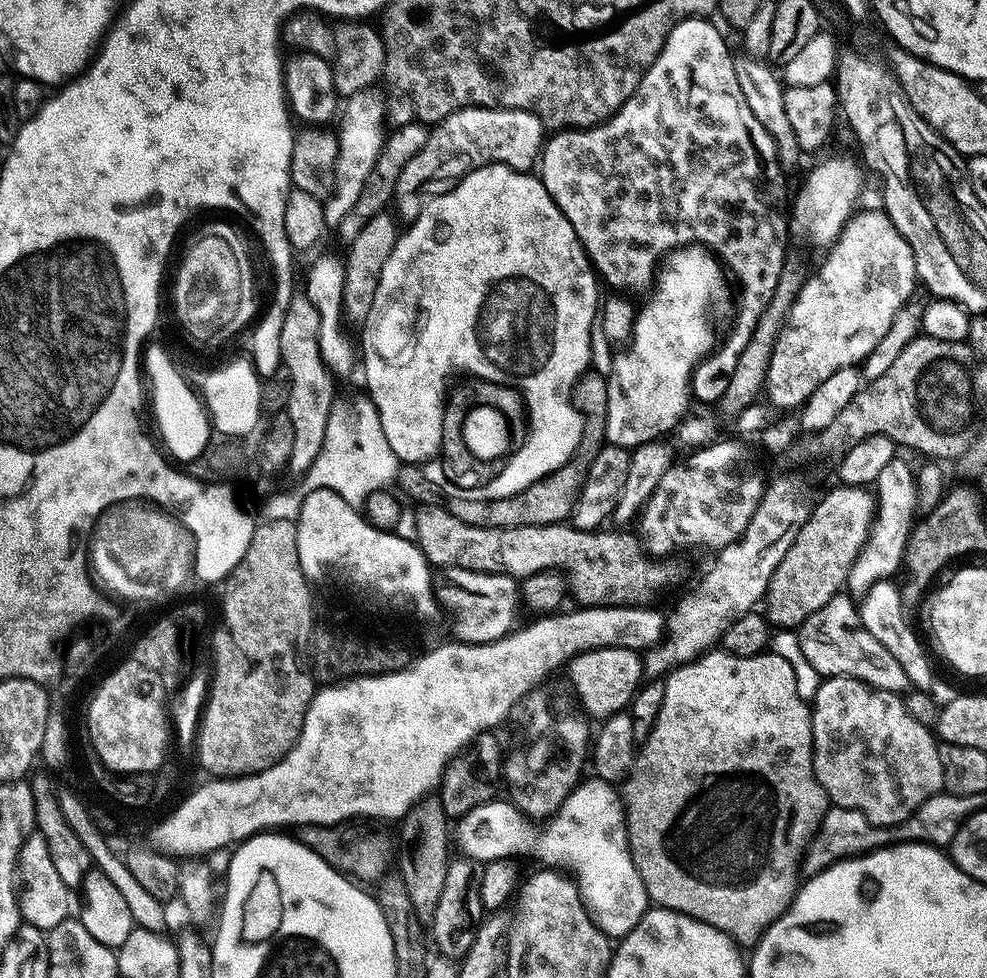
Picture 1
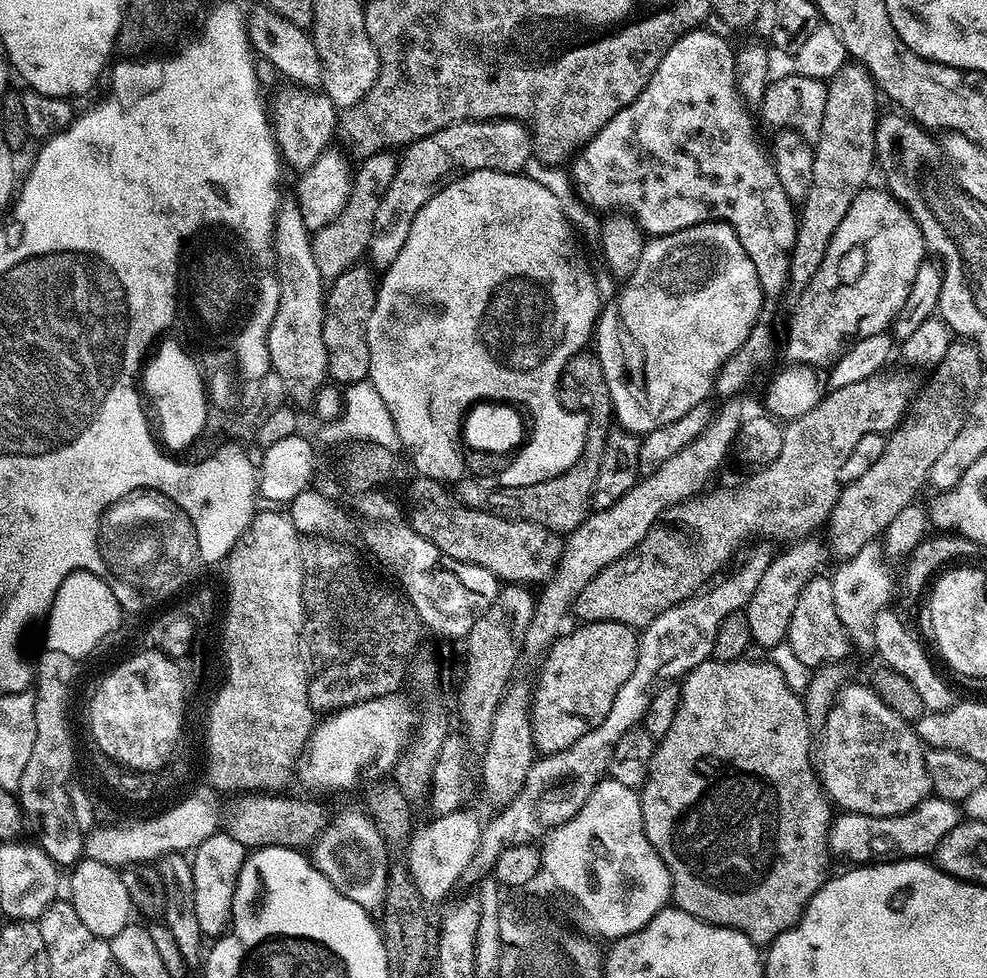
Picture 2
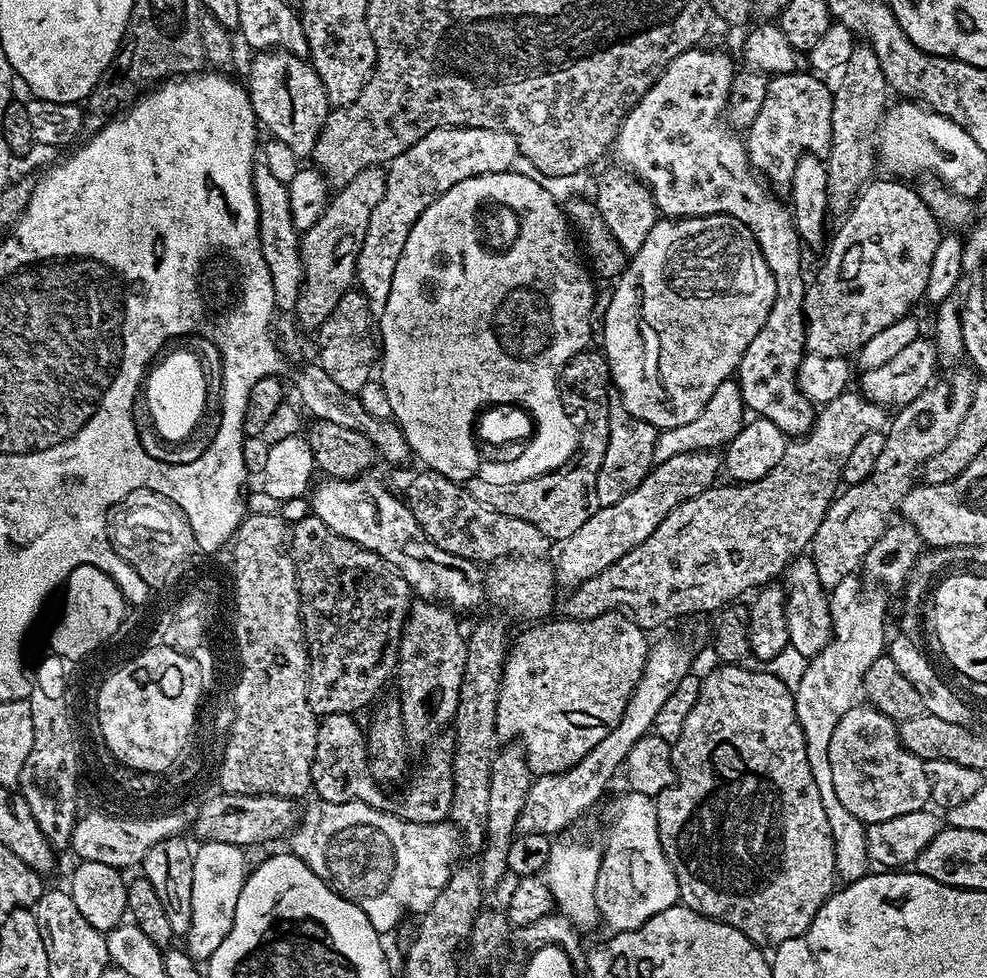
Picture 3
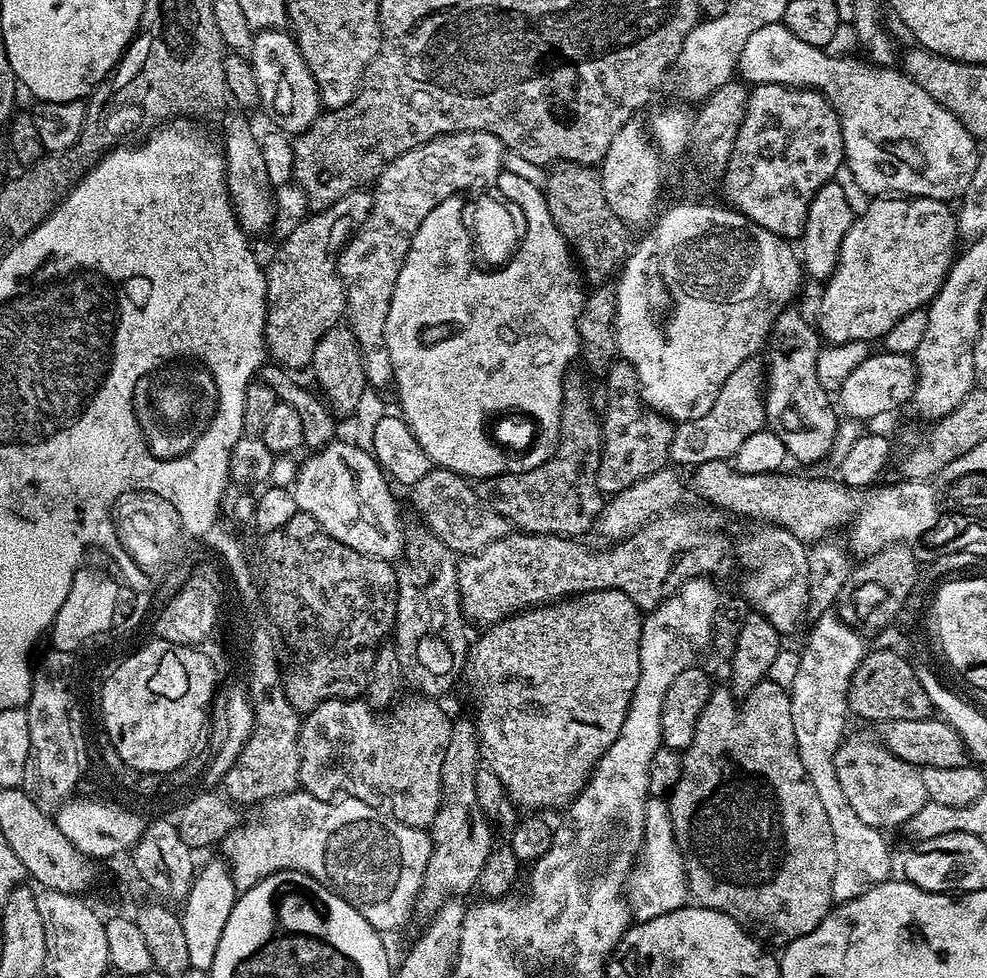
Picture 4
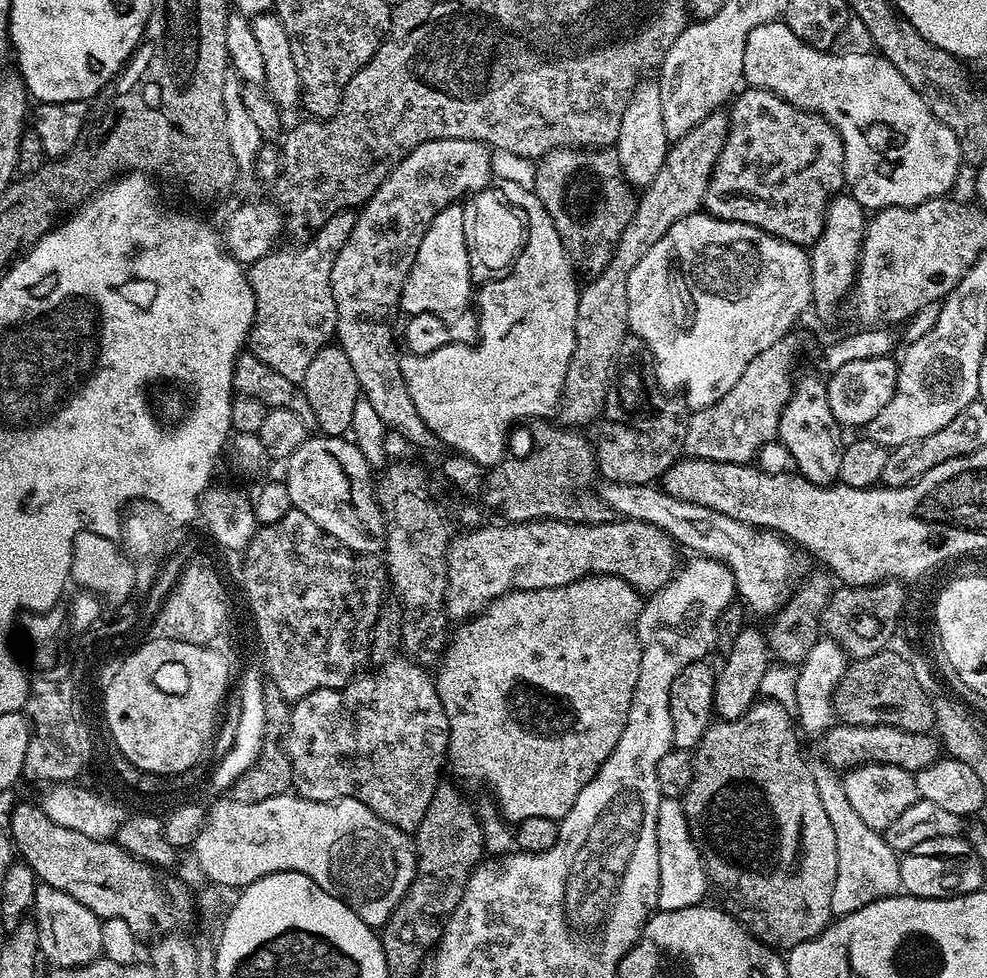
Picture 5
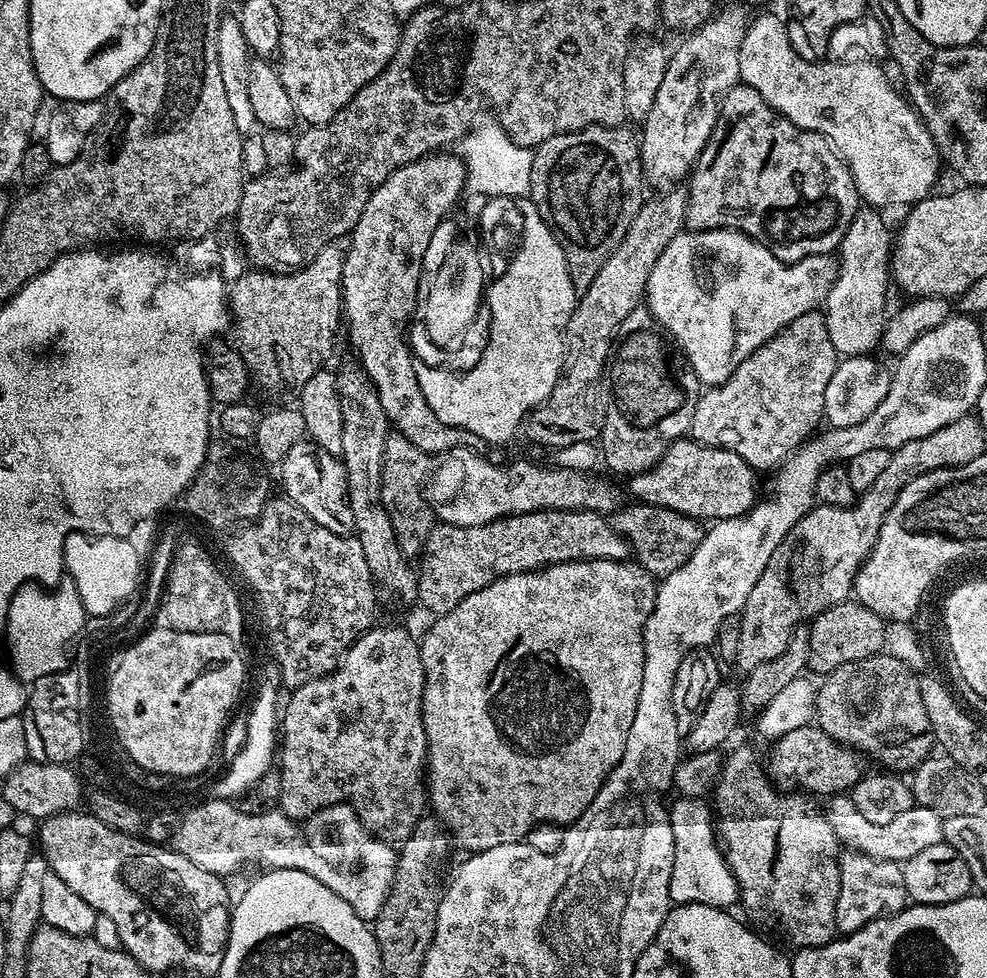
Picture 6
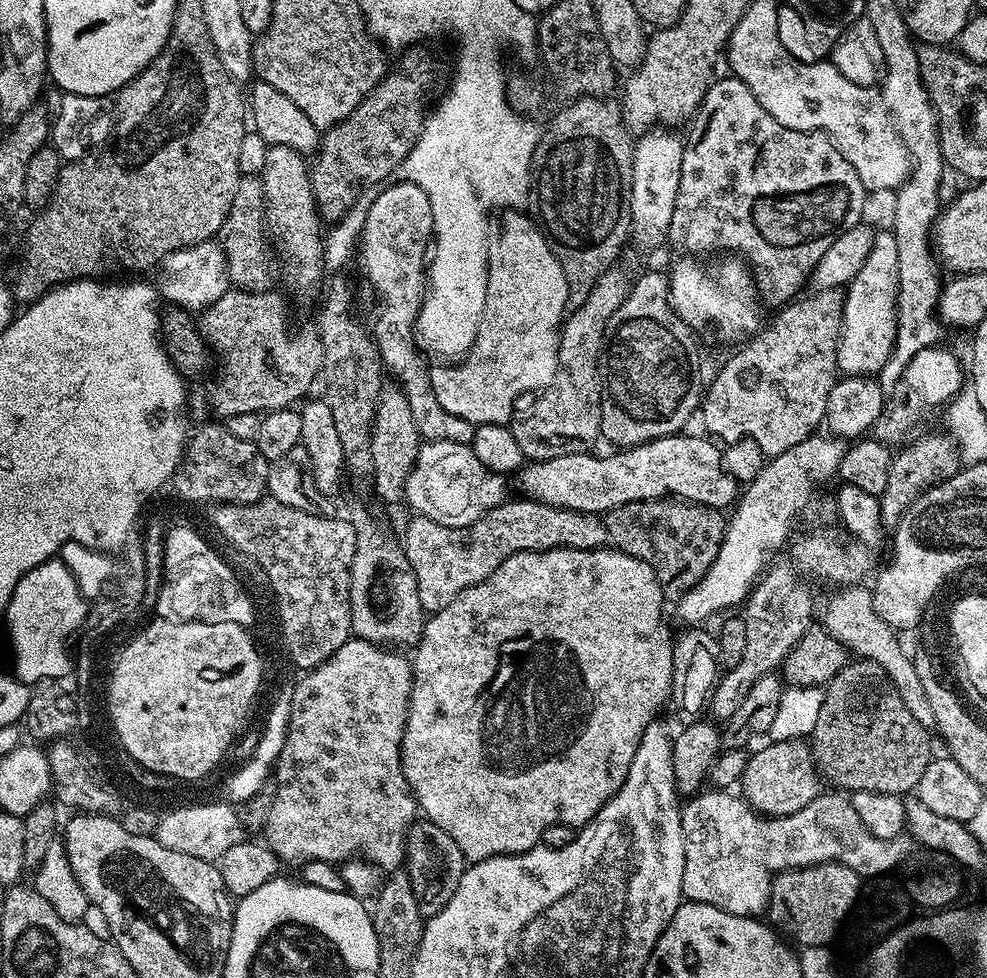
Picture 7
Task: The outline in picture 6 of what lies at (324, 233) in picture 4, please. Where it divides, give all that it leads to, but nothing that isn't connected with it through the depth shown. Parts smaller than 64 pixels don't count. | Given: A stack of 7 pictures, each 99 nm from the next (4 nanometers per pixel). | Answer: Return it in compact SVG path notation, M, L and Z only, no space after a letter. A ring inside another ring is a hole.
M333 242L313 258L305 268L286 274L246 270L237 280L231 281L227 289L228 311L230 313L230 343L242 354L251 383L256 384L268 396L281 396L288 402L299 397L302 386L314 378L332 356L332 343L336 340L336 323L342 320L340 279L344 265L345 249Z

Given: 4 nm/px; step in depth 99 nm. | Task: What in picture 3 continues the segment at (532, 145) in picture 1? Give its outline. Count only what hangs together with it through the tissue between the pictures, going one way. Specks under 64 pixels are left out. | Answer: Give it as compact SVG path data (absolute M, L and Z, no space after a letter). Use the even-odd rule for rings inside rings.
M439 128L430 130L426 138L414 142L410 150L398 154L386 165L386 190L382 194L382 202L374 206L374 214L370 214L370 226L366 226L366 238L362 238L362 246L356 255L355 283L358 291L368 300L369 313L379 314L386 306L386 298L390 298L390 282L394 282L394 270L398 266L398 258L402 258L402 250L406 250L406 238L410 238L410 230L414 222L425 212L450 186L458 186L471 176L481 176L491 172L506 172L515 165L518 149L512 133L502 130L486 130L485 128Z

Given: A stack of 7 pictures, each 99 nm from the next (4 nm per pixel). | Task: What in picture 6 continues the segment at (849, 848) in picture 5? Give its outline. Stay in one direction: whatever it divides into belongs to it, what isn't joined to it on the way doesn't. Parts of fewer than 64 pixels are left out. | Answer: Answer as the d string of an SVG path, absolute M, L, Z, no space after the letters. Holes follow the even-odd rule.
M855 850L841 851L839 858L840 889L834 918L841 933L857 932L863 924L909 907L908 891L904 885L904 869L901 865L875 860Z

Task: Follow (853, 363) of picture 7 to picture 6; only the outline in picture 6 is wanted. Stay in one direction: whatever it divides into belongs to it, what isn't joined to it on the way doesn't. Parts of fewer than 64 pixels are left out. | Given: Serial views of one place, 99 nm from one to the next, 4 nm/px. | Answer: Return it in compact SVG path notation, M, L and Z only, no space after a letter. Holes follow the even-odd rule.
M861 210L850 222L846 234L842 238L838 249L838 267L836 269L836 281L832 283L832 289L828 291L828 299L822 305L825 329L829 331L830 342L834 350L844 358L850 356L867 356L873 350L872 347L881 343L881 336L886 323L884 314L884 295L890 288L890 261L894 247L894 236L888 233L884 220L879 211Z

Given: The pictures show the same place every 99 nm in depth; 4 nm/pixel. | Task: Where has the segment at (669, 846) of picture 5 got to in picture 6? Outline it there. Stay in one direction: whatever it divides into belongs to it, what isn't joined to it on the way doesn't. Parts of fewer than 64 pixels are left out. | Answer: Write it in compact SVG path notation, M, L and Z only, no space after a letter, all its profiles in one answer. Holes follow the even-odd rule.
M676 798L670 804L668 821L674 830L674 870L670 870L670 901L678 904L705 904L711 908L731 909L738 900L738 885L732 869L728 867L725 853L716 845L717 833L714 831L714 812L711 807L704 805L703 799Z

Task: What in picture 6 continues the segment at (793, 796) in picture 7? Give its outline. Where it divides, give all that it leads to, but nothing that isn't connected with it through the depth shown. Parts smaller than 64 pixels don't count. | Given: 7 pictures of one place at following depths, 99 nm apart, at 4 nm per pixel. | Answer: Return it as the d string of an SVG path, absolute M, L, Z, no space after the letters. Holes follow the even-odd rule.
M815 723L789 730L771 745L772 753L766 756L766 771L781 789L813 792L816 796L831 798L847 793L866 775L865 757L852 748L840 744Z

